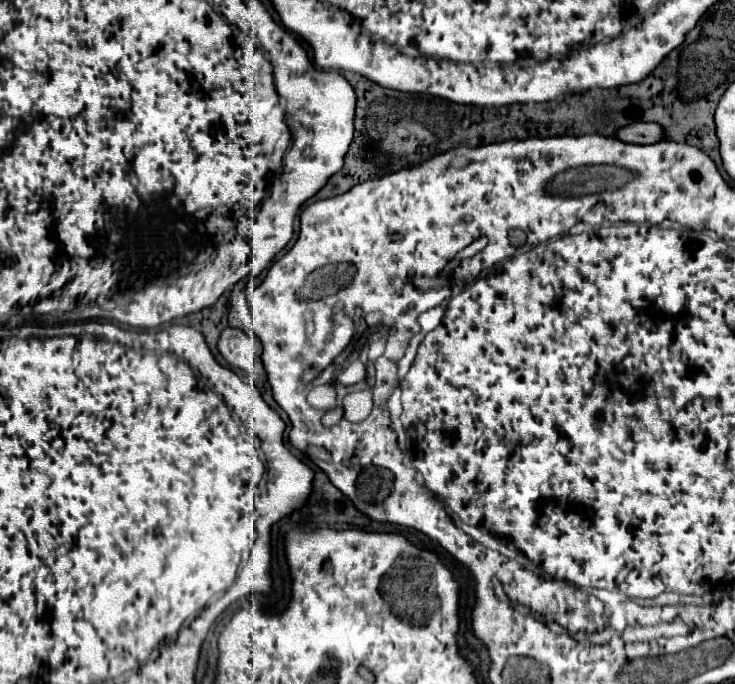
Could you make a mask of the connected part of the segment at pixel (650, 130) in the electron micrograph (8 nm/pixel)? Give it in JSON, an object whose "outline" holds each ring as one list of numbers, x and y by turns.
{"outline":[[635,122,627,128,621,128,617,132,617,138,623,142,631,142,631,144,653,144,653,142,661,142,665,138,665,132,659,124]]}

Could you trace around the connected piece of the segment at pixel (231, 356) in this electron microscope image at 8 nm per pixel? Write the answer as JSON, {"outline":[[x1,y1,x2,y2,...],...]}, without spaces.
{"outline":[[225,328,219,338,219,352,229,366,249,372,255,362,255,344,255,336,247,334,245,330]]}

